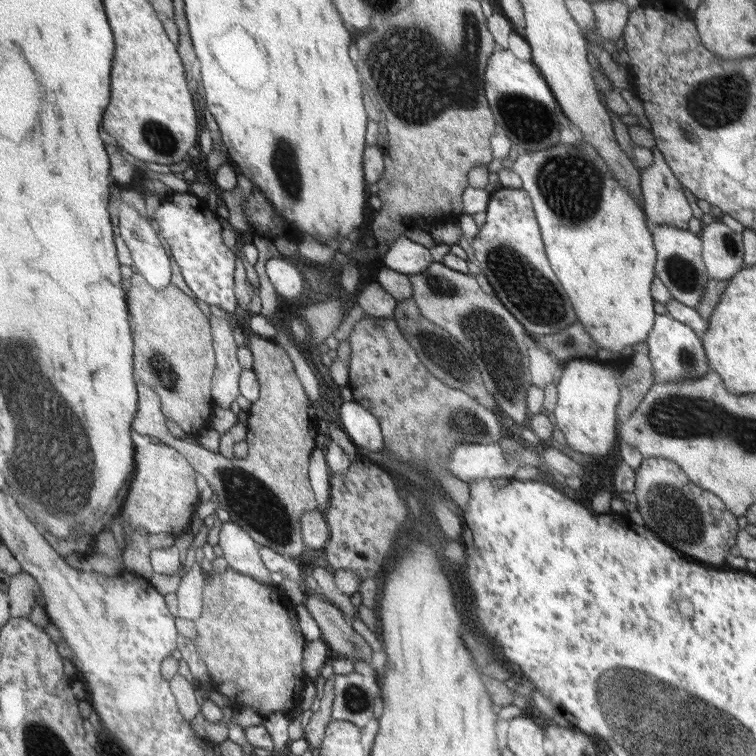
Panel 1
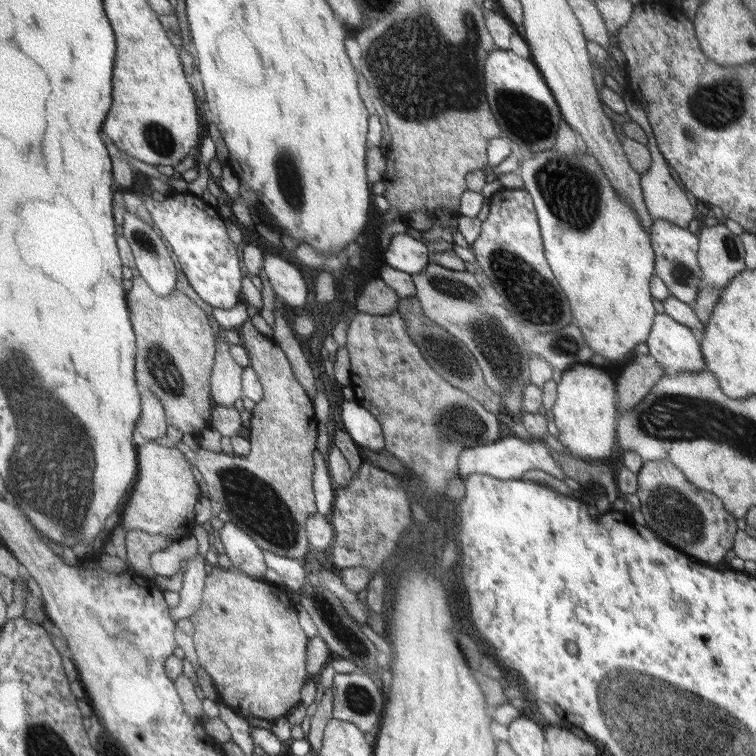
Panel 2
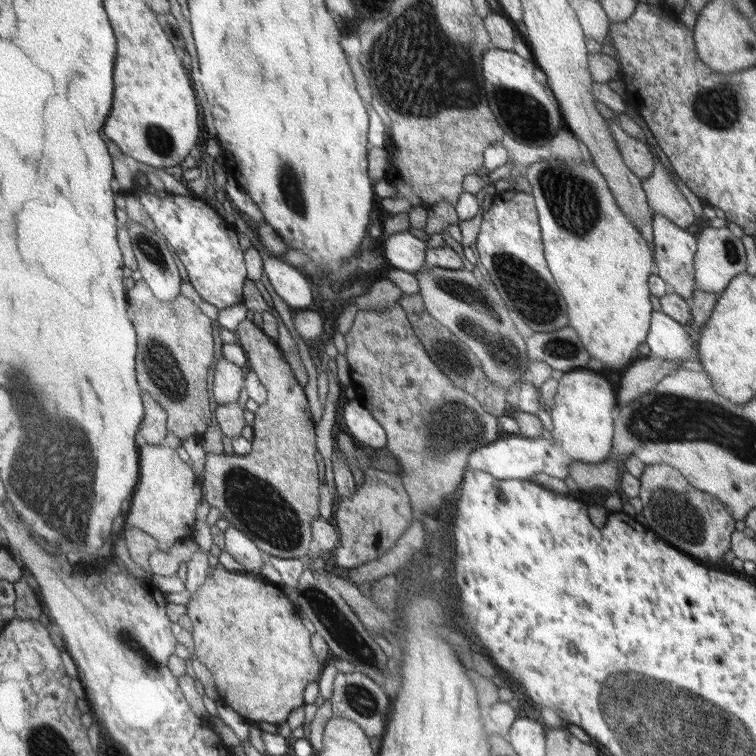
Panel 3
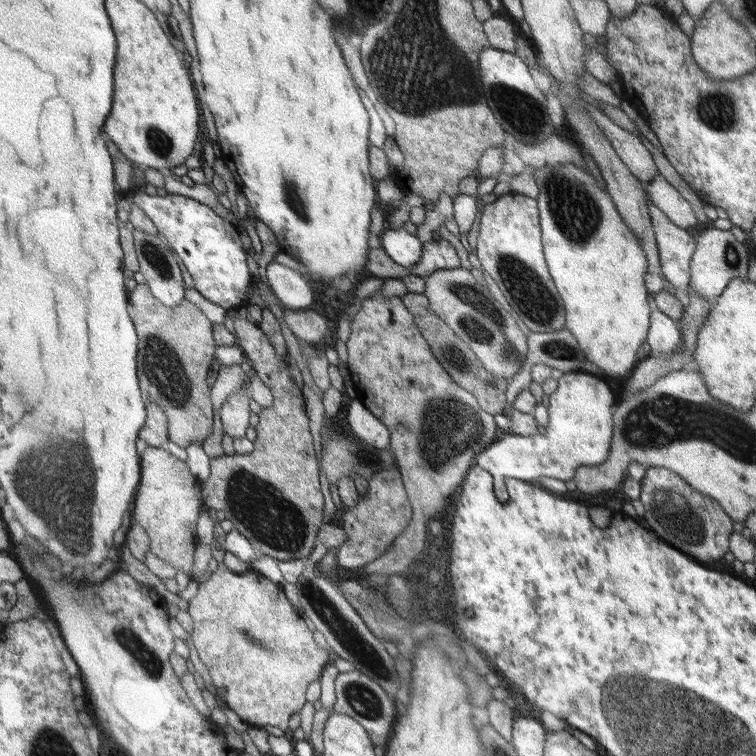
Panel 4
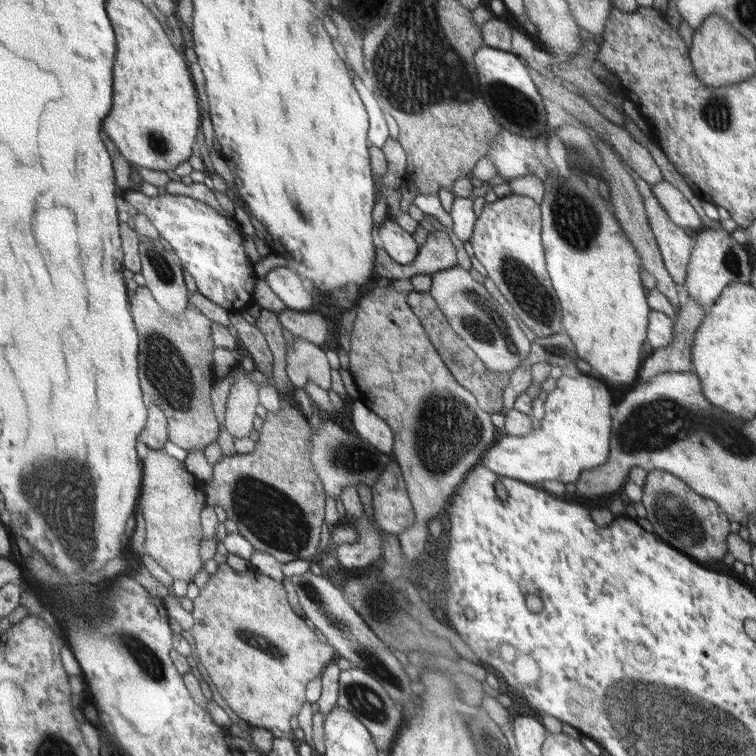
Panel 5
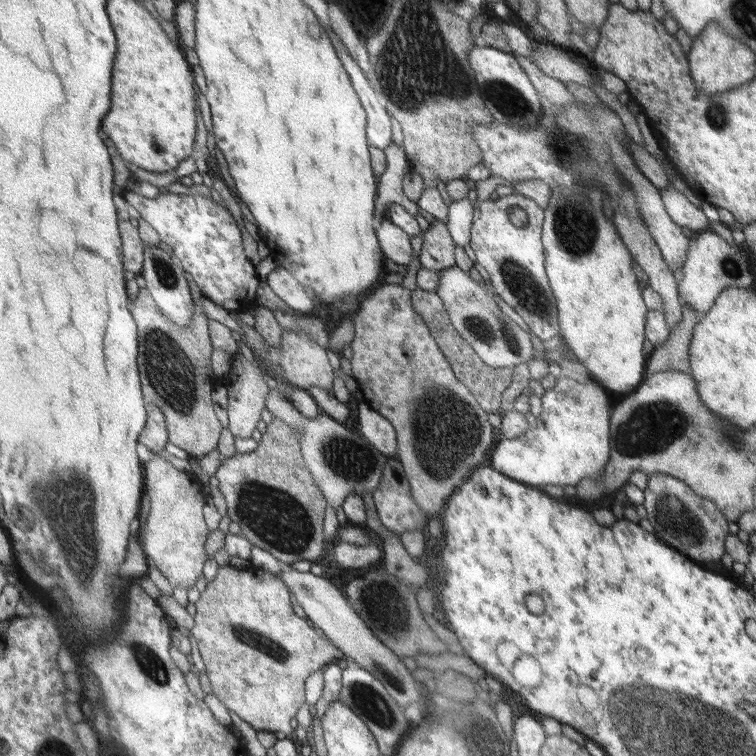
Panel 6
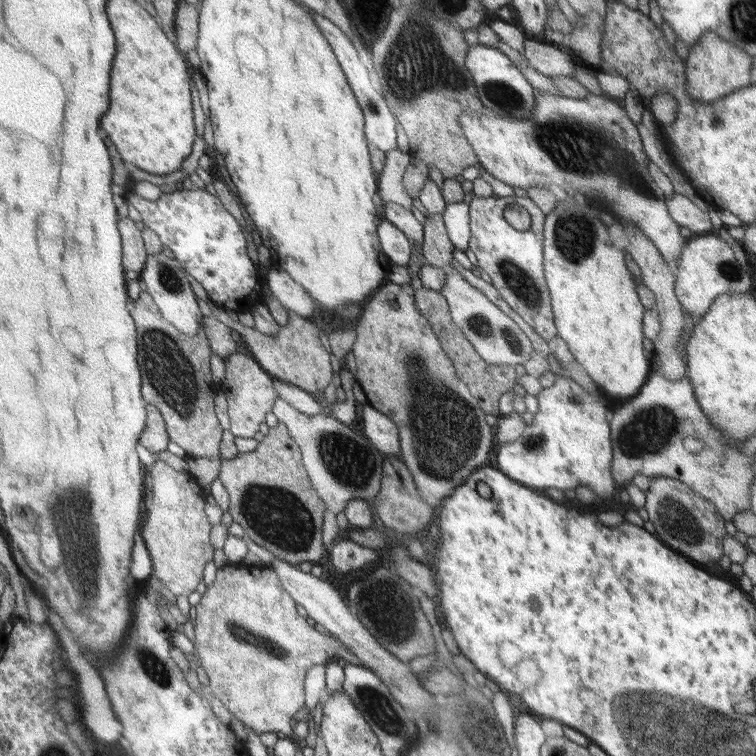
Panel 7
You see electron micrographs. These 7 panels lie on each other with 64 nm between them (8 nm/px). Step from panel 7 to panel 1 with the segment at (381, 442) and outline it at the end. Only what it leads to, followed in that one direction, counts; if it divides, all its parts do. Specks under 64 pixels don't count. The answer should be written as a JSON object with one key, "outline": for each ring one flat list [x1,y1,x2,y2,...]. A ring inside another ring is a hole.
{"outline":[[343,401,339,408,339,422,349,443,371,452,383,450,385,444,381,444,378,419,366,408,353,401]]}

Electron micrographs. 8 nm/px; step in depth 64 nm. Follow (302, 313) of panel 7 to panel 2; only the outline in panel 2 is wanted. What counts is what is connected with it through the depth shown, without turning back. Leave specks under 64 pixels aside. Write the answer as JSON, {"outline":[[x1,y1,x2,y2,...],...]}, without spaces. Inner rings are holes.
{"outline":[[277,256,262,257,263,272,272,290,285,306,303,306,307,302,307,284,302,271]]}

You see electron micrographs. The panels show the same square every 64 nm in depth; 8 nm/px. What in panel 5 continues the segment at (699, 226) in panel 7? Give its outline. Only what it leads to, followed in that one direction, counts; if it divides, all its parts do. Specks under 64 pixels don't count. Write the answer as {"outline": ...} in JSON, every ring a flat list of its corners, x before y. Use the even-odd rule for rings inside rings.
{"outline":[[665,181,659,182,651,188,655,198,659,201,659,205,666,211,667,217,671,219,672,223,683,229,699,228,701,220,699,220,697,212,689,206,689,202,681,196,681,192,677,188,673,188]]}

